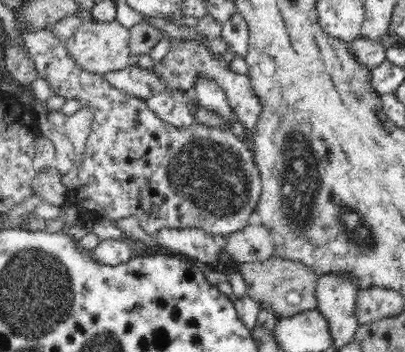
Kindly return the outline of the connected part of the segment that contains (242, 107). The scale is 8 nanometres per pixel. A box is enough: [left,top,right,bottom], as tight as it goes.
[151,35,260,131]

